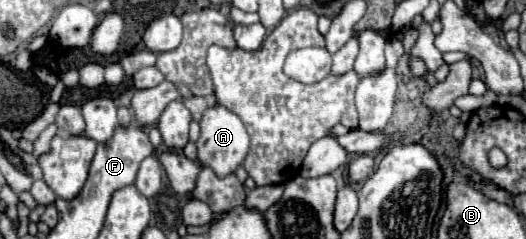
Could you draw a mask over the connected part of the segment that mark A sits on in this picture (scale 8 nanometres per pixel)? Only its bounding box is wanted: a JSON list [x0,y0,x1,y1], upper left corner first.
[196,105,250,177]

